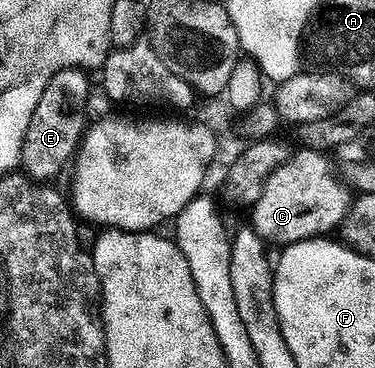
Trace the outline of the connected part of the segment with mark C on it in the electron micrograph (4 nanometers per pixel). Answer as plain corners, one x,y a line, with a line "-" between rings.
301,148
301,151
292,153
284,164
277,168
267,180
263,188
263,196
259,196
257,202
252,203
253,219
251,225
253,231
266,242
277,245
277,248
290,246
293,242
302,242
308,238
329,236
340,227
341,221
347,216
351,207
351,190
348,185
337,175
333,162
328,153
320,150

